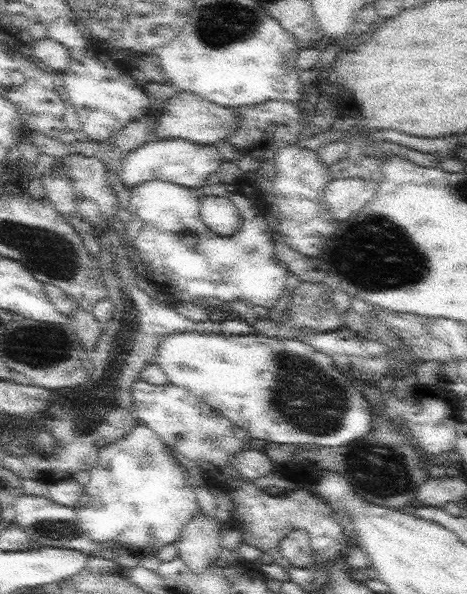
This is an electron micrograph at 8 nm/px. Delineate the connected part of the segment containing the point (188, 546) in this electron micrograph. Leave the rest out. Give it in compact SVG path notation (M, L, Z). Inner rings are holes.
M198 511L182 529L174 545L178 550L177 556L195 573L204 572L223 549L221 519Z

